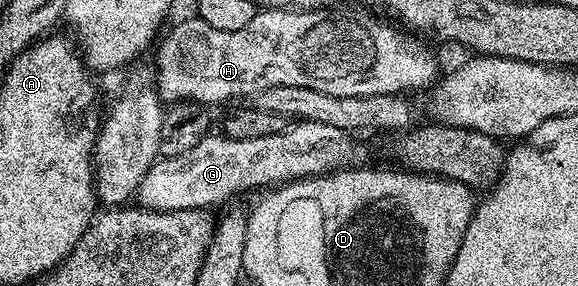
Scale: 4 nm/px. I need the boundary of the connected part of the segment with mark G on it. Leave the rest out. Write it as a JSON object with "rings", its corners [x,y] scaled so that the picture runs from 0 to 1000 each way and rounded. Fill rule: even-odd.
{"rings":[[[510,423],[472,472],[455,472],[438,486],[407,486],[388,472],[360,472],[341,500],[341,514],[320,528],[320,542],[282,549],[258,584],[251,626],[244,626],[237,703],[249,731],[266,731],[272,745],[298,745],[308,731],[351,731],[374,724],[424,661],[441,661],[446,647],[469,654],[481,640],[502,640],[516,626],[536,626],[554,612],[573,612],[581,598],[600,598],[606,577],[621,577],[635,535],[623,521],[616,483],[595,451],[569,444],[569,430]]]}

